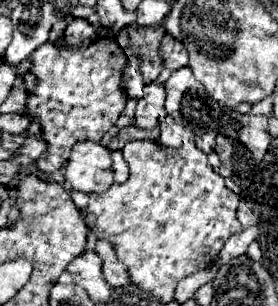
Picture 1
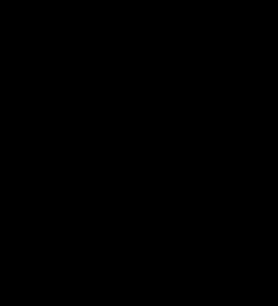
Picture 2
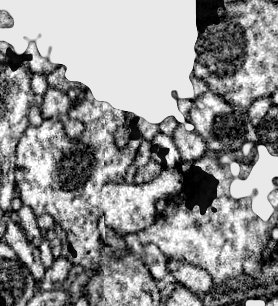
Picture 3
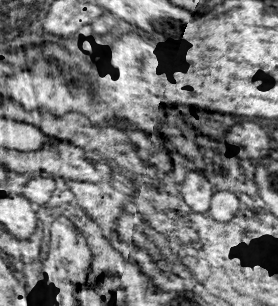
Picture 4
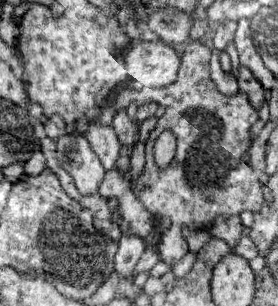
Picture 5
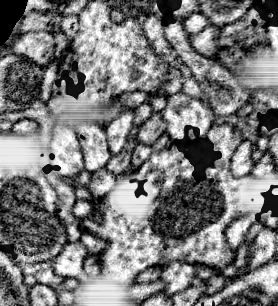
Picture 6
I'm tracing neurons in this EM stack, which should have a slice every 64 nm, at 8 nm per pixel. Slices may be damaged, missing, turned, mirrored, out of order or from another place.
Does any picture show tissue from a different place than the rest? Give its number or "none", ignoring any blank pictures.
4

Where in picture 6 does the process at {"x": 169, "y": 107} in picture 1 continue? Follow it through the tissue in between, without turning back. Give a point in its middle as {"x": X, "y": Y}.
{"x": 67, "y": 157}

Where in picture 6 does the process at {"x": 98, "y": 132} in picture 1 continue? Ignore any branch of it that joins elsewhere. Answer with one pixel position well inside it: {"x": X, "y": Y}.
{"x": 184, "y": 225}

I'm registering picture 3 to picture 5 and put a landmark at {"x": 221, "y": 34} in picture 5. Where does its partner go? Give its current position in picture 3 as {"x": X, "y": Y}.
{"x": 63, "y": 277}

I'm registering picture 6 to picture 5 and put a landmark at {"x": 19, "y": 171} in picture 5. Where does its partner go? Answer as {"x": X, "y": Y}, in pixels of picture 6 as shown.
{"x": 6, "y": 126}

